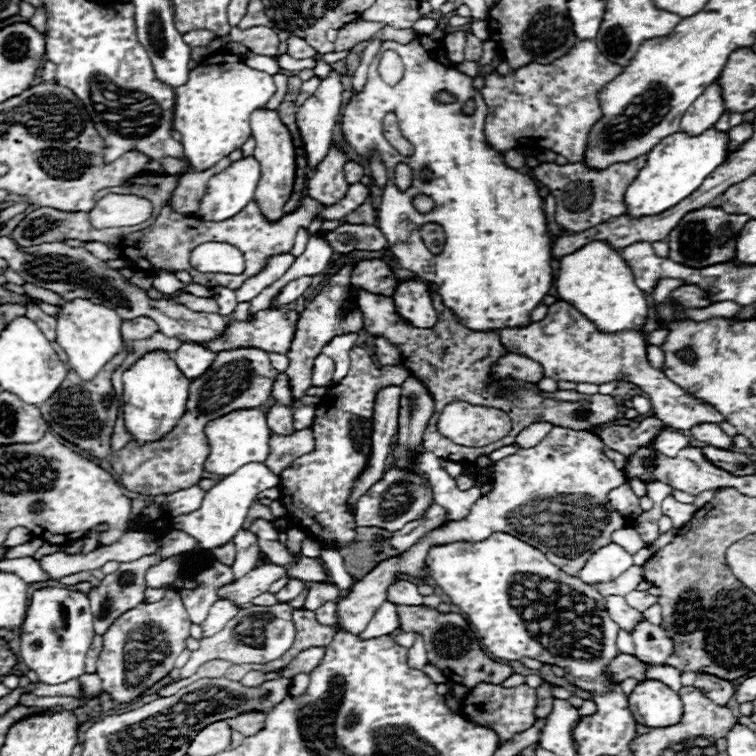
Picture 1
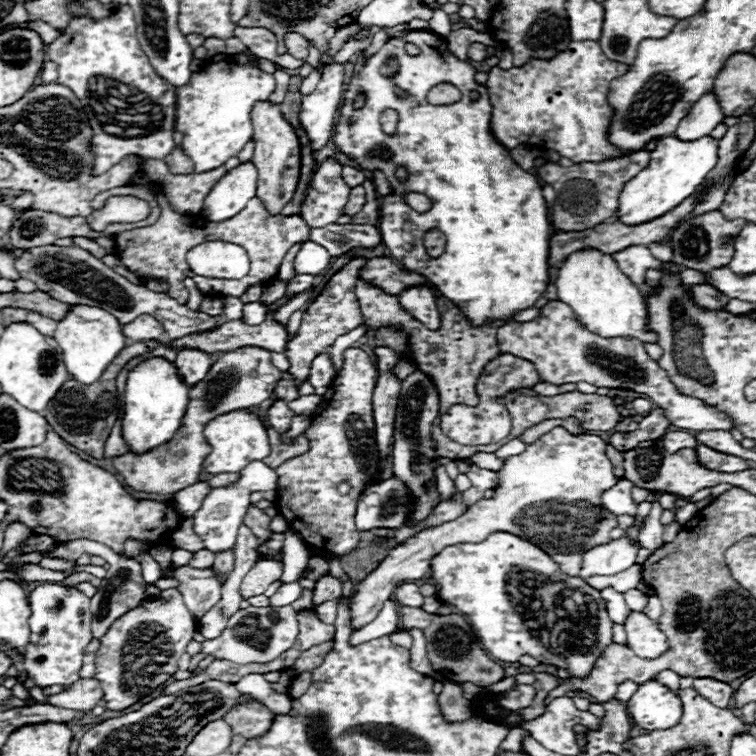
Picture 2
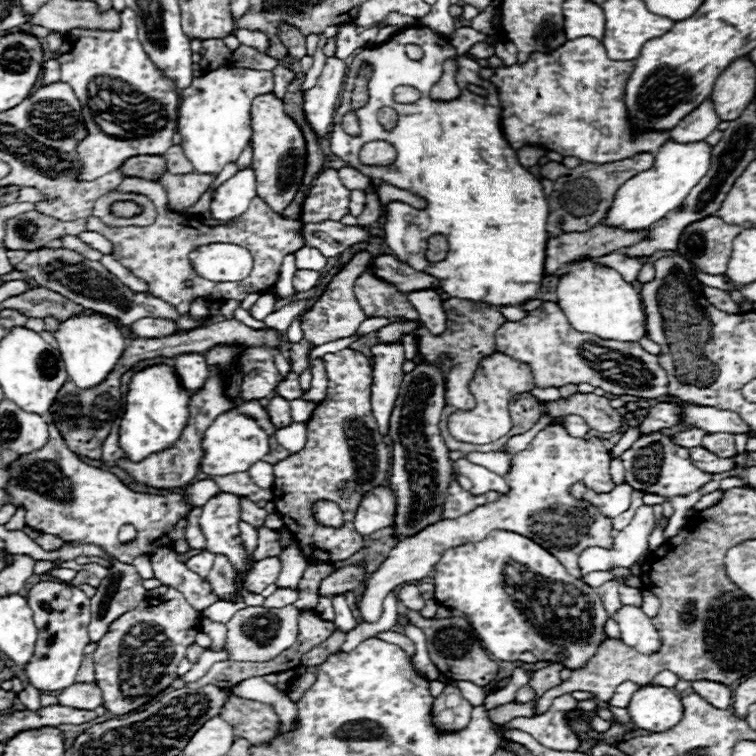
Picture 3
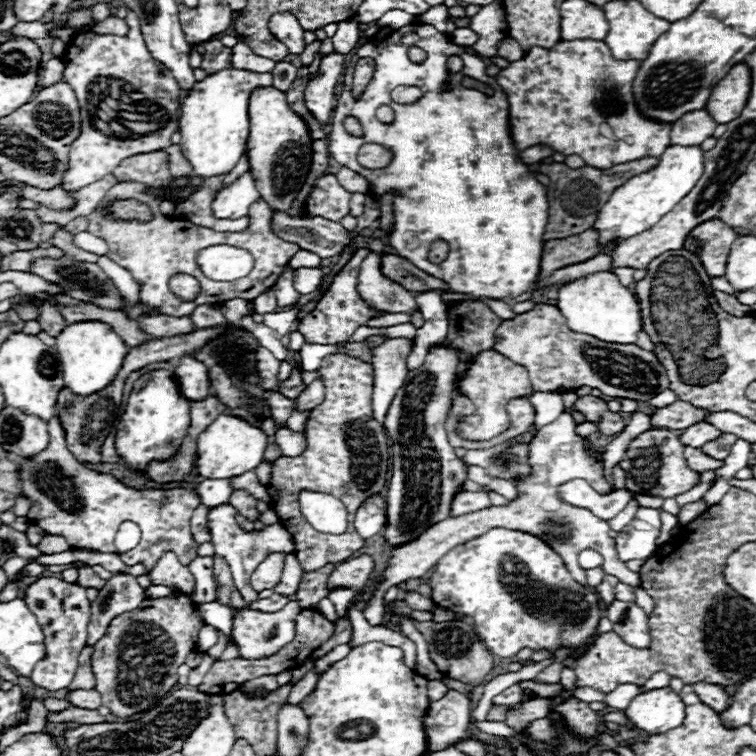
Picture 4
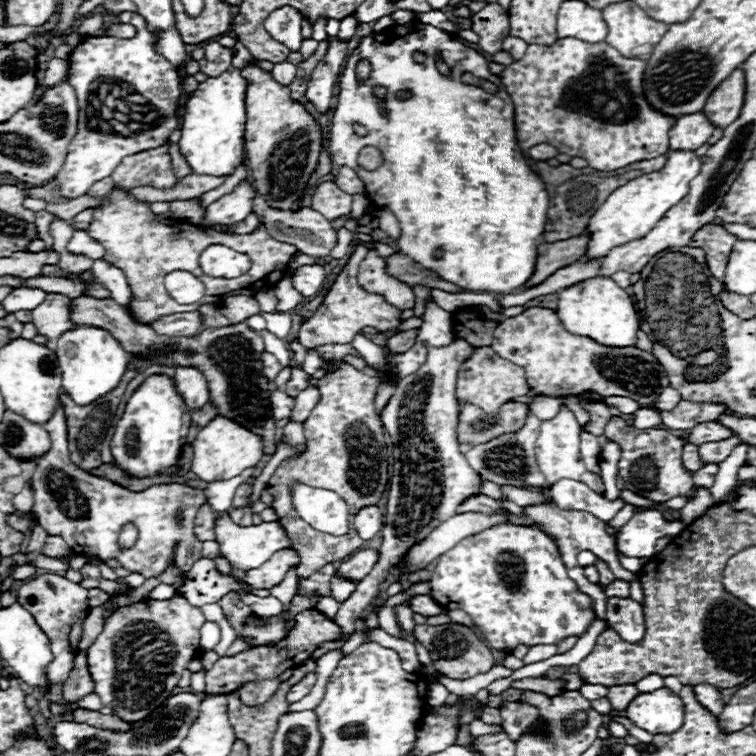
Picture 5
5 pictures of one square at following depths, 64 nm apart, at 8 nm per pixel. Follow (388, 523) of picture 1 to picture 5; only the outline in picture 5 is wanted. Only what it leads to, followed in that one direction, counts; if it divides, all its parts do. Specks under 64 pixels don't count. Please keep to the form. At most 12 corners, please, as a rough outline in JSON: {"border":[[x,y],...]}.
{"border":[[378,506],[356,514],[354,528],[362,540],[378,536],[384,526]]}

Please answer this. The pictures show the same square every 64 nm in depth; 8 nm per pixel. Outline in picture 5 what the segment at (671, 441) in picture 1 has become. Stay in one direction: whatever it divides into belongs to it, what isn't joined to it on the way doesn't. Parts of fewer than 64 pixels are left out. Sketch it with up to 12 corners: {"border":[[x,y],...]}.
{"border":[[718,422],[690,430],[688,442],[700,446],[734,436],[734,432]]}

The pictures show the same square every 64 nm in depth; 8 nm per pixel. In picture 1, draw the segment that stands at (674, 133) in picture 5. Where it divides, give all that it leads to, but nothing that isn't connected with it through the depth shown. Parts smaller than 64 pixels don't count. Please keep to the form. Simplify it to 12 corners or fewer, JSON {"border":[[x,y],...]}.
{"border":[[718,82],[688,108],[680,132],[696,136],[724,114]]}

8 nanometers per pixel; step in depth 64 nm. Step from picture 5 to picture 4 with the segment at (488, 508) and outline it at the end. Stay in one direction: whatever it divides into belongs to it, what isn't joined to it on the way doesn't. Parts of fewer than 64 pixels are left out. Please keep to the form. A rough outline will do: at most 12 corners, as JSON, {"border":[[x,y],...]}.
{"border":[[464,492],[456,496],[452,516],[492,506],[486,492]]}

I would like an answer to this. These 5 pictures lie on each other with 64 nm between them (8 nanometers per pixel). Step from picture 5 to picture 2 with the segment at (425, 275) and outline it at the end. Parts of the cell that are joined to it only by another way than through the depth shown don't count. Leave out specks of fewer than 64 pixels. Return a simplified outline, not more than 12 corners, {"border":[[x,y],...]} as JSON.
{"border":[[392,258],[366,262],[360,278],[400,294],[428,286],[428,278],[400,268]]}

